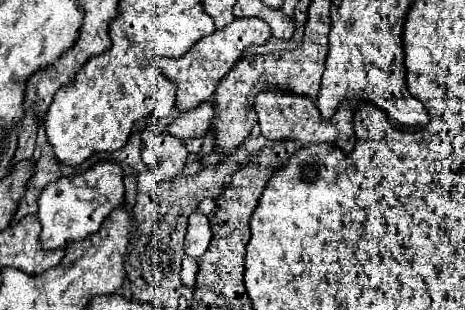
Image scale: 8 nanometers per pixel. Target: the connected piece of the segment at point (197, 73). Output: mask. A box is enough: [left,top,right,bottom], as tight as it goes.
[155,18,271,112]

